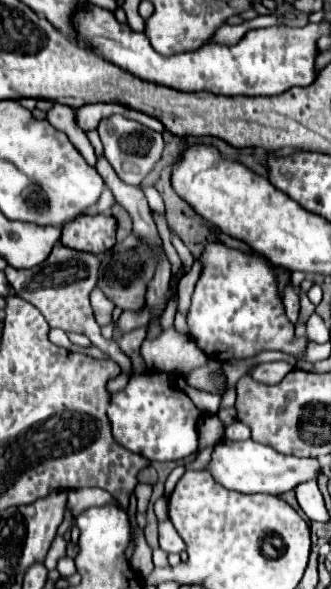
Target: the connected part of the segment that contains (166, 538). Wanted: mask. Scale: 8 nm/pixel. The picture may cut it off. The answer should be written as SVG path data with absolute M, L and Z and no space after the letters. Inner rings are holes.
M161 520L159 522L159 546L165 552L175 552L175 554L185 550L185 542L177 534L175 526L171 524L171 520Z

